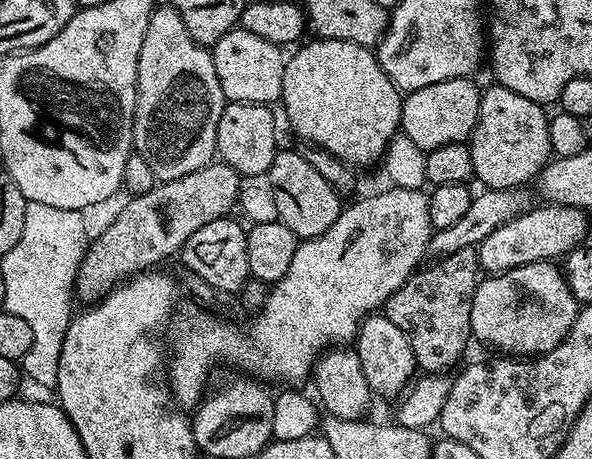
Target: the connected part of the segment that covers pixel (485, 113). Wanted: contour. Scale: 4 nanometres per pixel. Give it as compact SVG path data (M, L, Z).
M494 83L493 88L485 88L481 94L479 118L468 141L473 163L473 175L482 180L486 189L490 188L519 188L536 181L541 169L549 163L549 116L542 105L531 102L531 98L523 98L523 94L515 94L515 90L507 90L503 85Z

